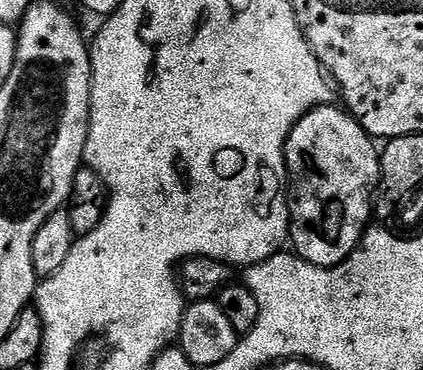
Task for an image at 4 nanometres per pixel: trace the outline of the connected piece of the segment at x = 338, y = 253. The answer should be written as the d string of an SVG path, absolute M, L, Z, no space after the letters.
M339 105L316 106L290 132L284 149L288 165L292 210L290 209L290 242L295 253L315 266L342 264L361 245L365 230L374 218L374 195L380 184L380 150L377 143L358 124L358 120Z

